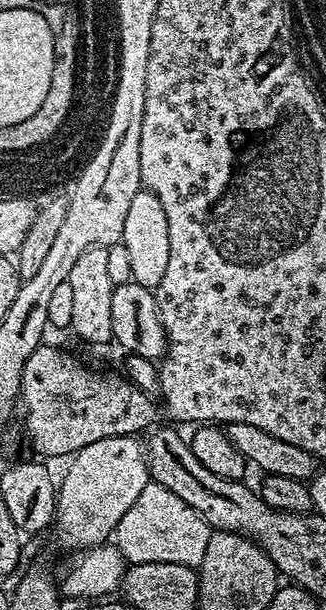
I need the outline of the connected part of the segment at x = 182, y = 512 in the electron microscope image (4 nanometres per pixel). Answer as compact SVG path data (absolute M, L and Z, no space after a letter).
M150 480L147 487L143 487L139 499L131 503L131 511L119 519L117 531L115 534L115 544L125 557L129 565L138 565L139 563L179 563L192 569L197 569L203 563L203 555L207 555L207 543L211 530L209 524L201 518L175 491L167 491L158 481Z

